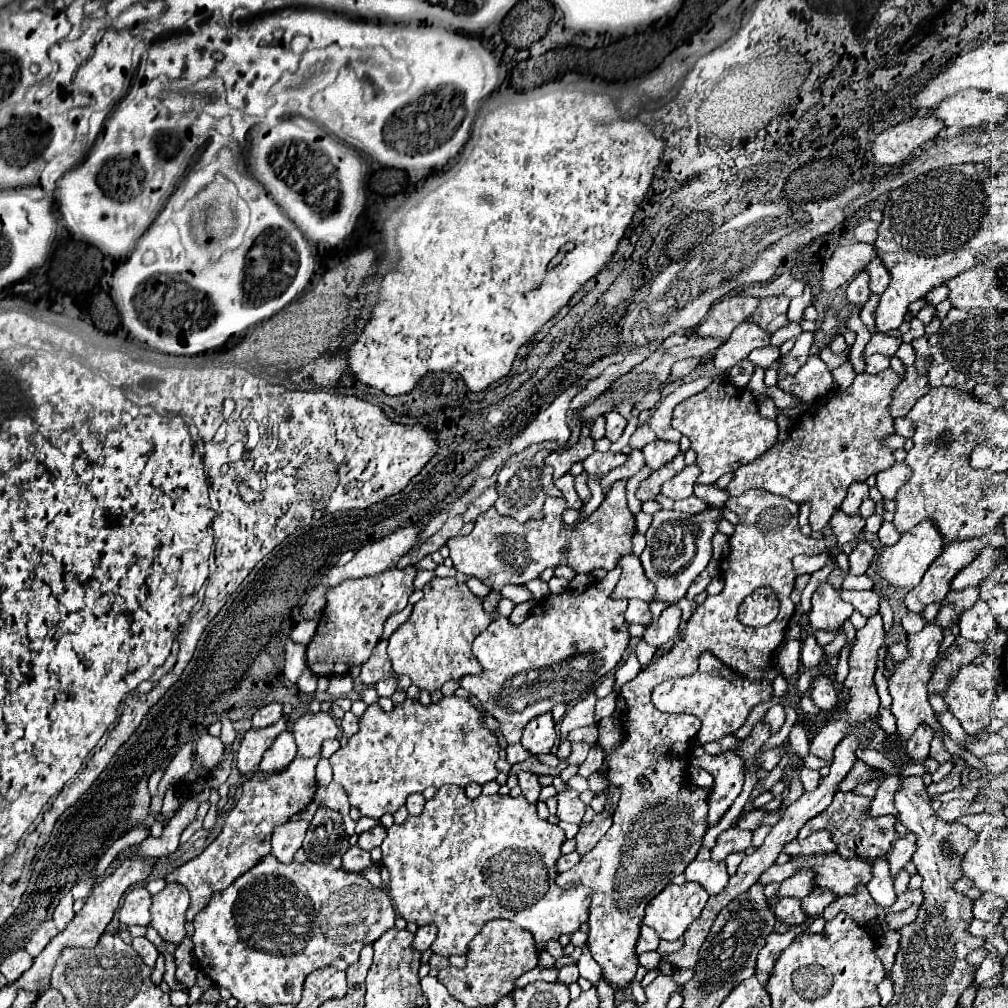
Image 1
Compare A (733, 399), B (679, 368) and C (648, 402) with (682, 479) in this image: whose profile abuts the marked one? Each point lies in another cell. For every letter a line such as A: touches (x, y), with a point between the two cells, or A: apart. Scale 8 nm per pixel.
A: touches (700, 472)
B: apart
C: apart

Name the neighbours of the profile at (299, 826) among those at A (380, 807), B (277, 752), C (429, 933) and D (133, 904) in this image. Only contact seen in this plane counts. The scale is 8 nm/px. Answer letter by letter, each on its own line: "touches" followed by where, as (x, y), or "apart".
A: apart
B: apart
C: apart
D: apart

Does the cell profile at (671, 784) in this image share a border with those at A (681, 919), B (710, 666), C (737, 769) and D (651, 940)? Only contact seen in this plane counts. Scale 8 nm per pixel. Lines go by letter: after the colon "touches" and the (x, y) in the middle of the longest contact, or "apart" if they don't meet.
A: touches (652, 899)
B: touches (691, 675)
C: touches (706, 808)
D: touches (637, 938)

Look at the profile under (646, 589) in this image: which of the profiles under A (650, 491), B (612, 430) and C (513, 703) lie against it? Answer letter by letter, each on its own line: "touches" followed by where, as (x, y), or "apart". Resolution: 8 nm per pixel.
A: apart
B: apart
C: touches (616, 585)

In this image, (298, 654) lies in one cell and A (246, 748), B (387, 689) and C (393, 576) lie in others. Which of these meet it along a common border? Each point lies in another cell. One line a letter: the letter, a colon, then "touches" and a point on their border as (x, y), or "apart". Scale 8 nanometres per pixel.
A: apart
B: apart
C: touches (306, 656)

